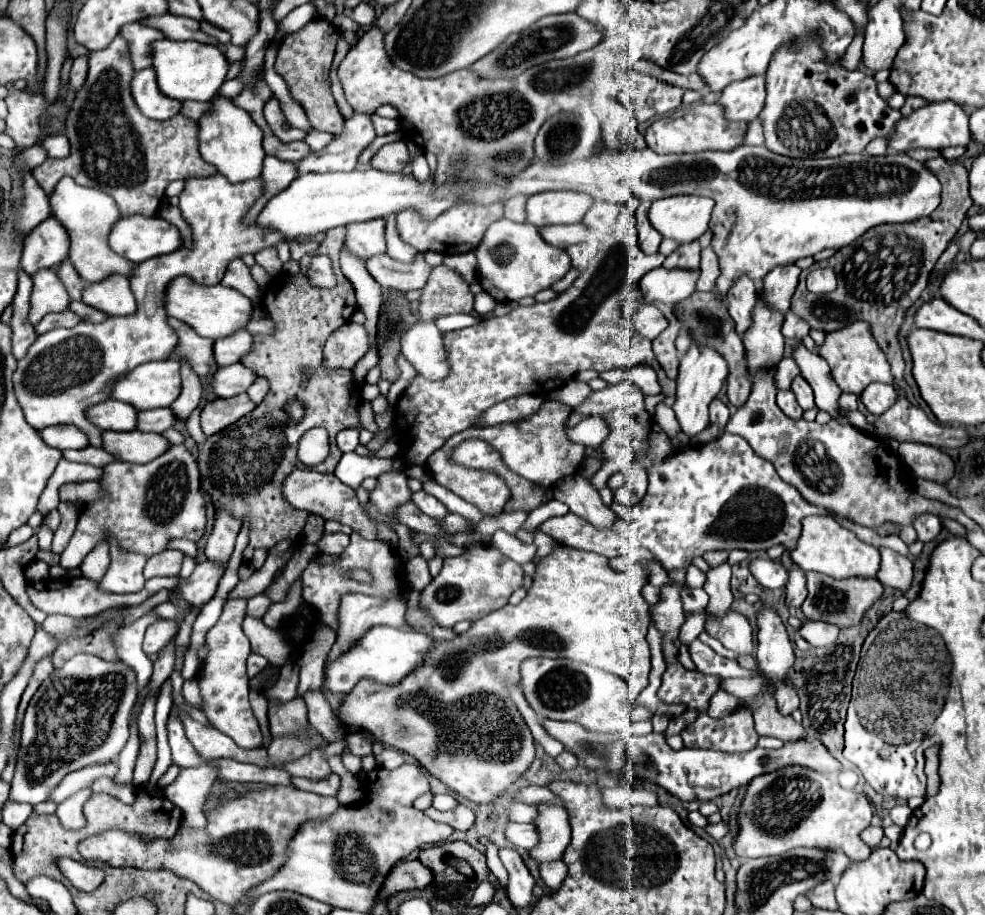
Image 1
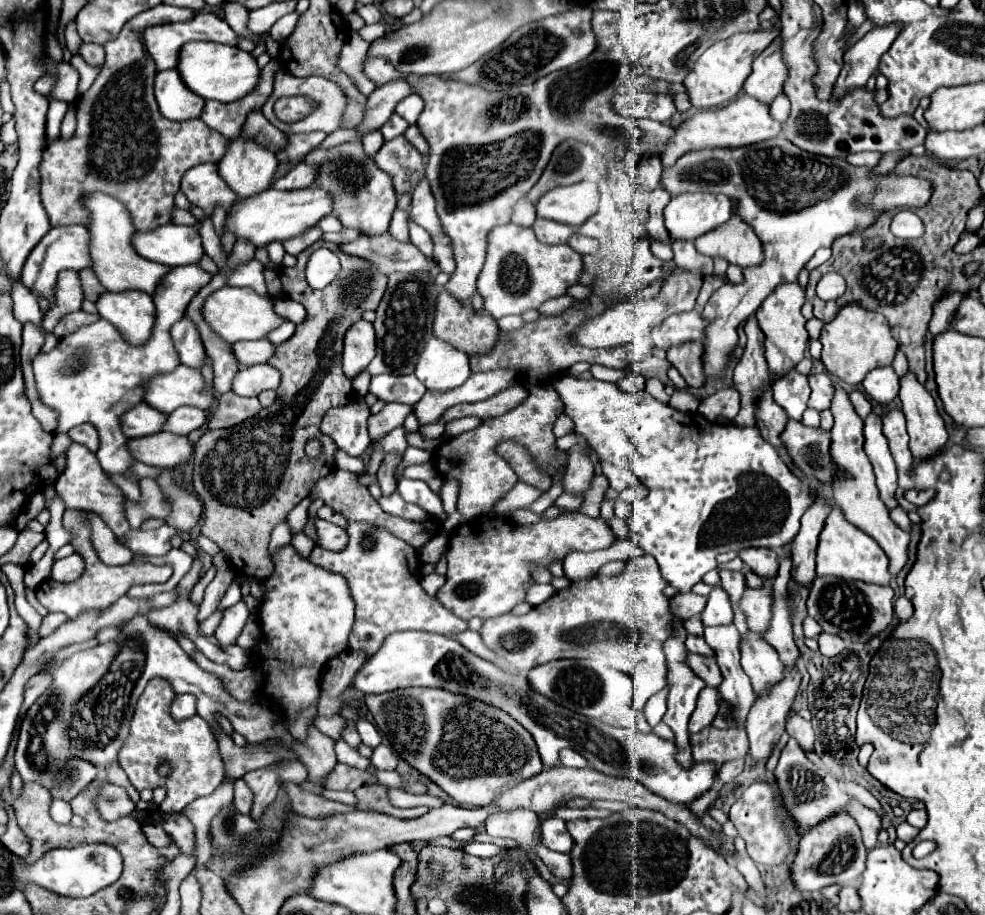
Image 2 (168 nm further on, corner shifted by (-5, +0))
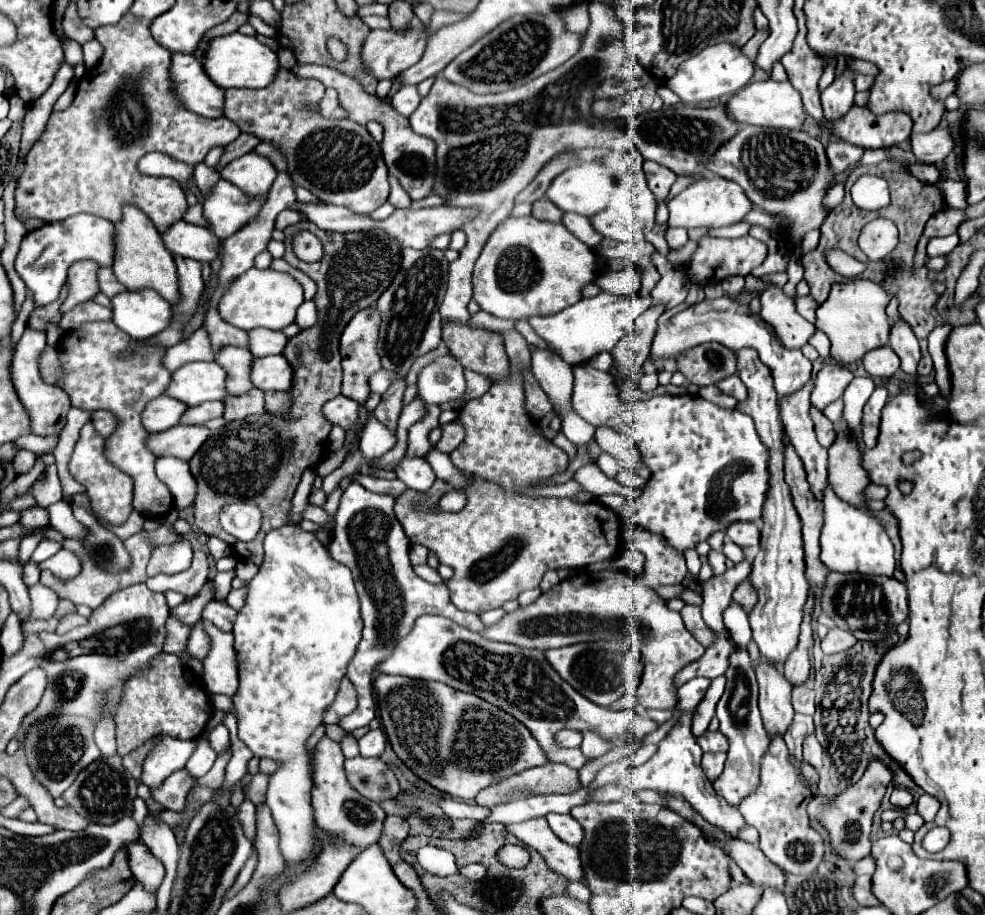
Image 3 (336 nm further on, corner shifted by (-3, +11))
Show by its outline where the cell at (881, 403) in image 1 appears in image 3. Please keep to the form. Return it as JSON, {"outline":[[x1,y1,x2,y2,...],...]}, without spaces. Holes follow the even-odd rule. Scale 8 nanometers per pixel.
{"outline":[[878,347,864,355,864,367,874,377,890,377,900,367,900,359,892,347]]}

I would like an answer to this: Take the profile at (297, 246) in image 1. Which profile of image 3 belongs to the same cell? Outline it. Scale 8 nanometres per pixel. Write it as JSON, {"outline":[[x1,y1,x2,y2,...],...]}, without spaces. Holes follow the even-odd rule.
{"outline":[[290,207,290,209,286,209,286,211,282,211,280,215,278,215,278,219,276,219,276,229,280,229,280,231,284,231,288,225,294,225,294,223,298,223,298,221,302,221,304,217,294,209,294,207]]}

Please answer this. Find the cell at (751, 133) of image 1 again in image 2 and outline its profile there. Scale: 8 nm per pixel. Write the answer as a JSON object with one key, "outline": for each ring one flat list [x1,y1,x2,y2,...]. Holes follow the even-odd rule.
{"outline":[[781,92,770,105,770,114,782,123,787,120,790,115,790,101,784,92]]}

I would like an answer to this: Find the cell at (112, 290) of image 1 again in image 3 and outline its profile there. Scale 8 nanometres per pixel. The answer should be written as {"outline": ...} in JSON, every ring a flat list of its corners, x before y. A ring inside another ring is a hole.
{"outline":[[152,289,126,291,112,297,114,323,132,339,148,339,172,321,172,305]]}

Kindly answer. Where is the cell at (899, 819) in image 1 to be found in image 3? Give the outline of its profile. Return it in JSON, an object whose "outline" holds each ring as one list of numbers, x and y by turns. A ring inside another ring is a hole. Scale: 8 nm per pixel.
{"outline":[[924,793,918,799,918,813,924,817,924,821,932,821,936,817,938,809,940,809,940,801,936,797,932,797,932,795]]}

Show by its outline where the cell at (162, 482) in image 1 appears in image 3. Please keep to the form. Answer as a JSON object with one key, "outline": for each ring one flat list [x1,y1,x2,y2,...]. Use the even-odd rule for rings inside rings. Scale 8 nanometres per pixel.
{"outline":[[58,551,54,557,38,563,38,567,52,571,62,581,72,579,80,573,80,561,72,551]]}

